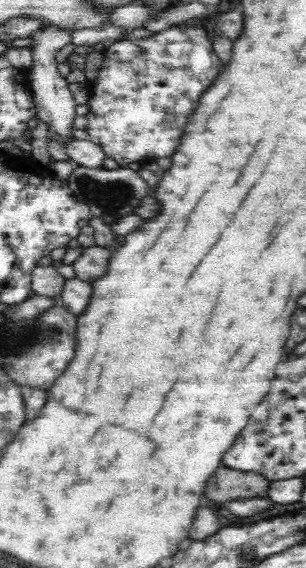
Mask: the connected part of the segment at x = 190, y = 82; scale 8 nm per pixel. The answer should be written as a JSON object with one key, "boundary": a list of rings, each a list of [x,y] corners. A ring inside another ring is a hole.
{"boundary":[[[201,24],[195,25],[193,28],[176,26],[160,33],[155,32],[149,38],[124,38],[103,49],[103,66],[99,70],[98,79],[94,85],[89,84],[91,93],[88,104],[91,110],[86,115],[89,121],[86,130],[90,135],[89,140],[96,145],[102,146],[107,157],[117,161],[120,167],[126,167],[129,163],[144,164],[148,160],[157,160],[159,157],[171,157],[171,155],[174,155],[178,145],[180,145],[180,139],[182,139],[187,129],[187,123],[191,120],[191,115],[197,110],[200,98],[214,85],[220,71],[224,69],[224,67],[218,67],[220,65],[218,55],[213,51],[213,42],[208,39],[207,35],[208,32]]]}

